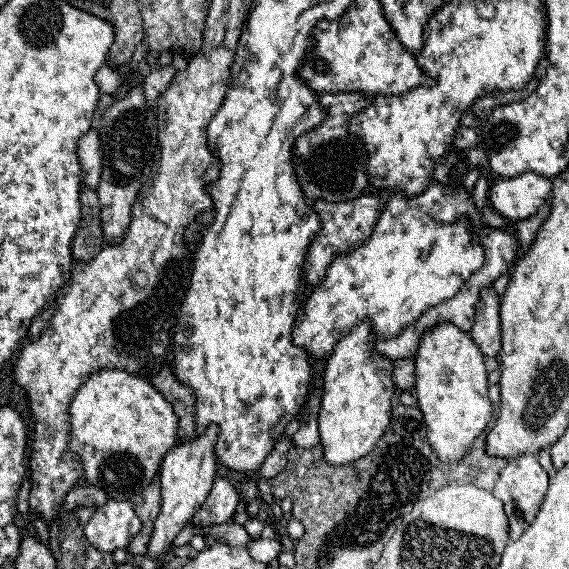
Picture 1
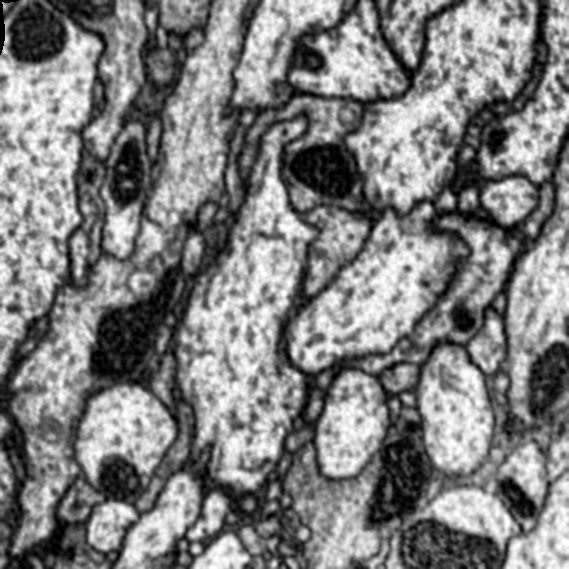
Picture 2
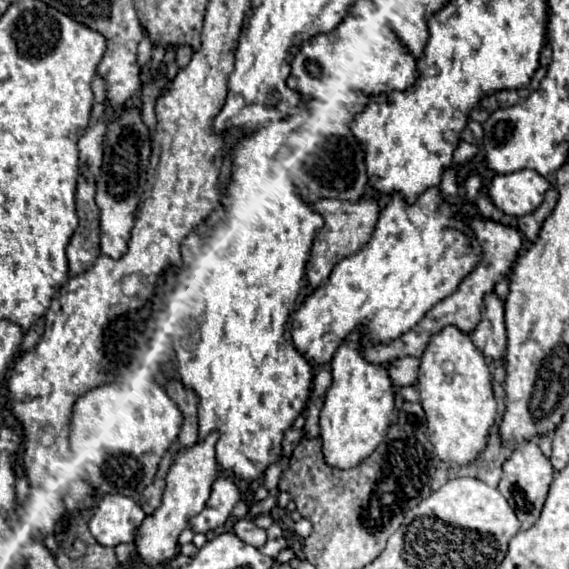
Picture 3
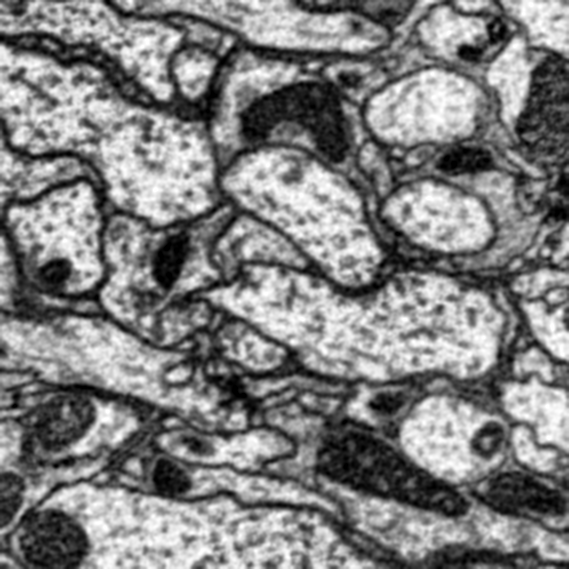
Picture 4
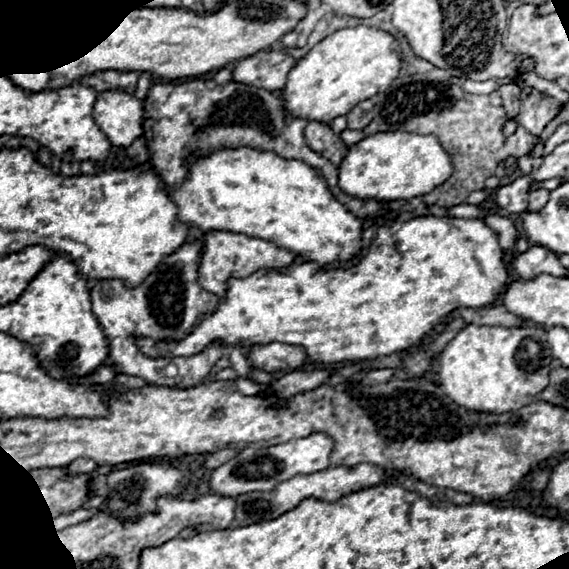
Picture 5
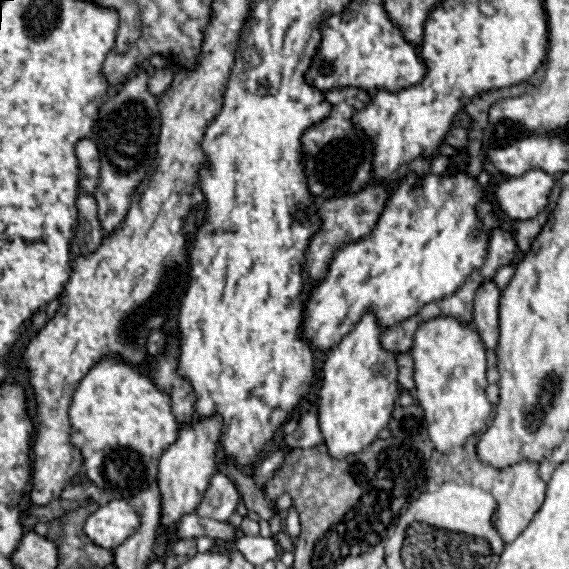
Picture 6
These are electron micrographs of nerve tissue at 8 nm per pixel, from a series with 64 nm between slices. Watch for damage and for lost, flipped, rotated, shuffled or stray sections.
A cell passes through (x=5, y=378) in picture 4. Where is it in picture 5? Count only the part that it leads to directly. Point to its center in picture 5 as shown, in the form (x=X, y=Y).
(x=81, y=465)

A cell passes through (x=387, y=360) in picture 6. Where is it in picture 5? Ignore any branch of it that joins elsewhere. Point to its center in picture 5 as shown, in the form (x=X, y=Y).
(x=386, y=166)

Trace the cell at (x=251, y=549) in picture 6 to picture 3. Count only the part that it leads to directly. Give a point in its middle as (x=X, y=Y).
(x=271, y=549)

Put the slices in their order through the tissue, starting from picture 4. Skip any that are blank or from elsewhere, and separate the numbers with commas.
4, 5, 2, 3, 1, 6

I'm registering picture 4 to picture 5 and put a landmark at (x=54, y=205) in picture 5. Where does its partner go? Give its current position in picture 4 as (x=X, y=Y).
(x=100, y=124)

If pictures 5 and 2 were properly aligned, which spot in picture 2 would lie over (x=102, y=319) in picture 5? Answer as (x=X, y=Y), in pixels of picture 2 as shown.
(x=326, y=104)

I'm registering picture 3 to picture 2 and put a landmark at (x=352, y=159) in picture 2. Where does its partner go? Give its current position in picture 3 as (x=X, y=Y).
(x=355, y=154)

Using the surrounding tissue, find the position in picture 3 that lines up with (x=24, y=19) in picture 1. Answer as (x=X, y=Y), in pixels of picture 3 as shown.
(x=21, y=24)

